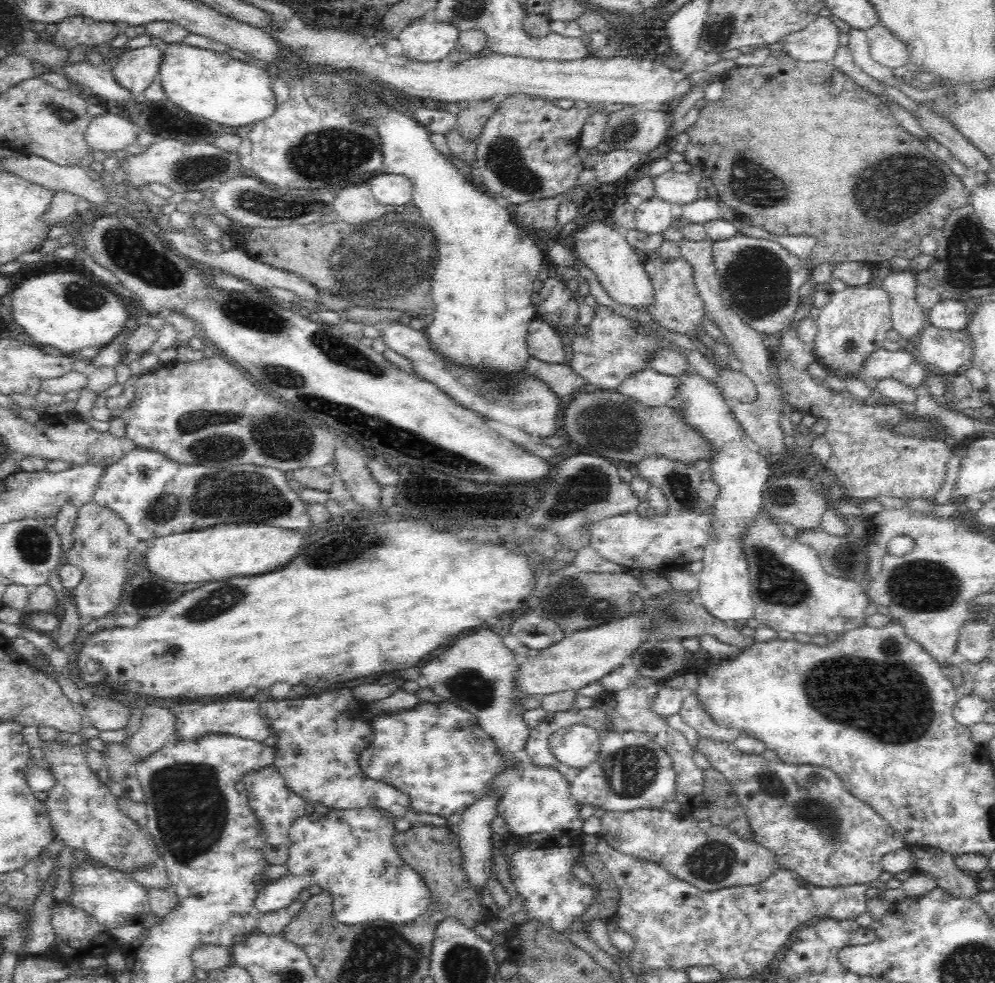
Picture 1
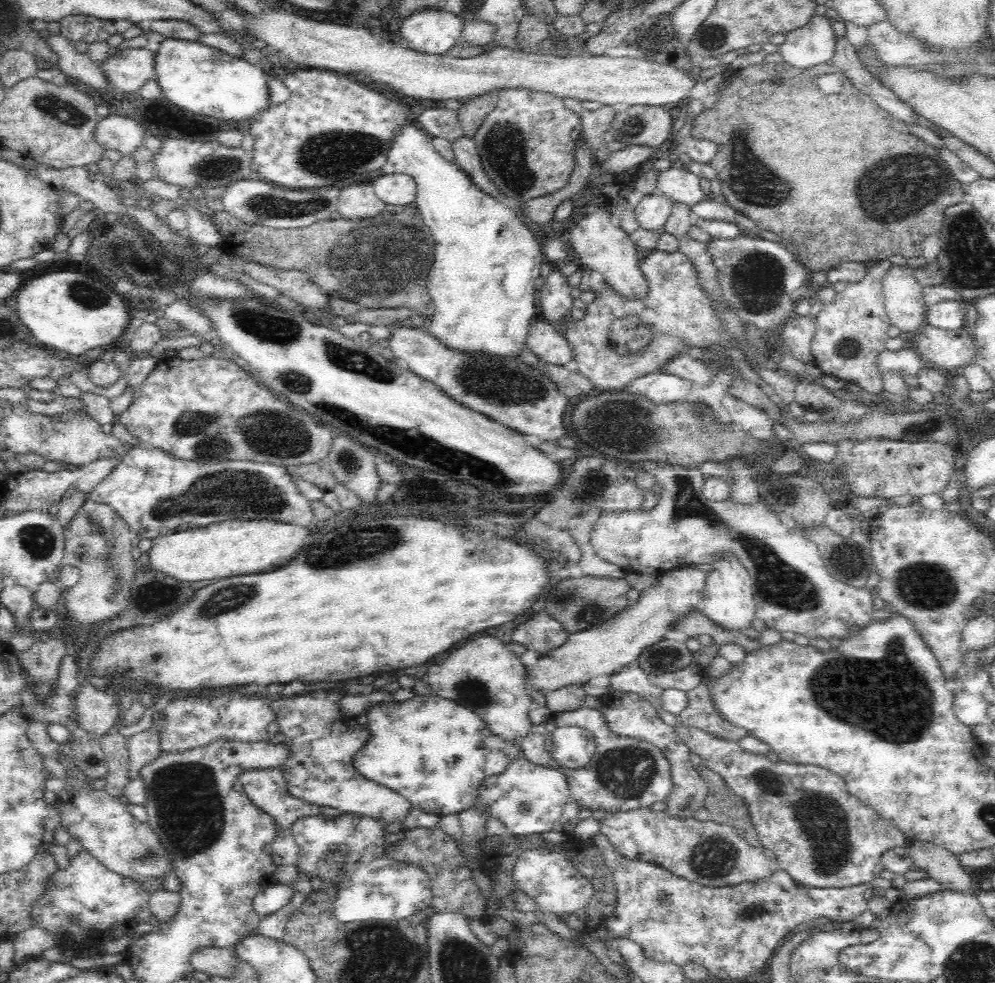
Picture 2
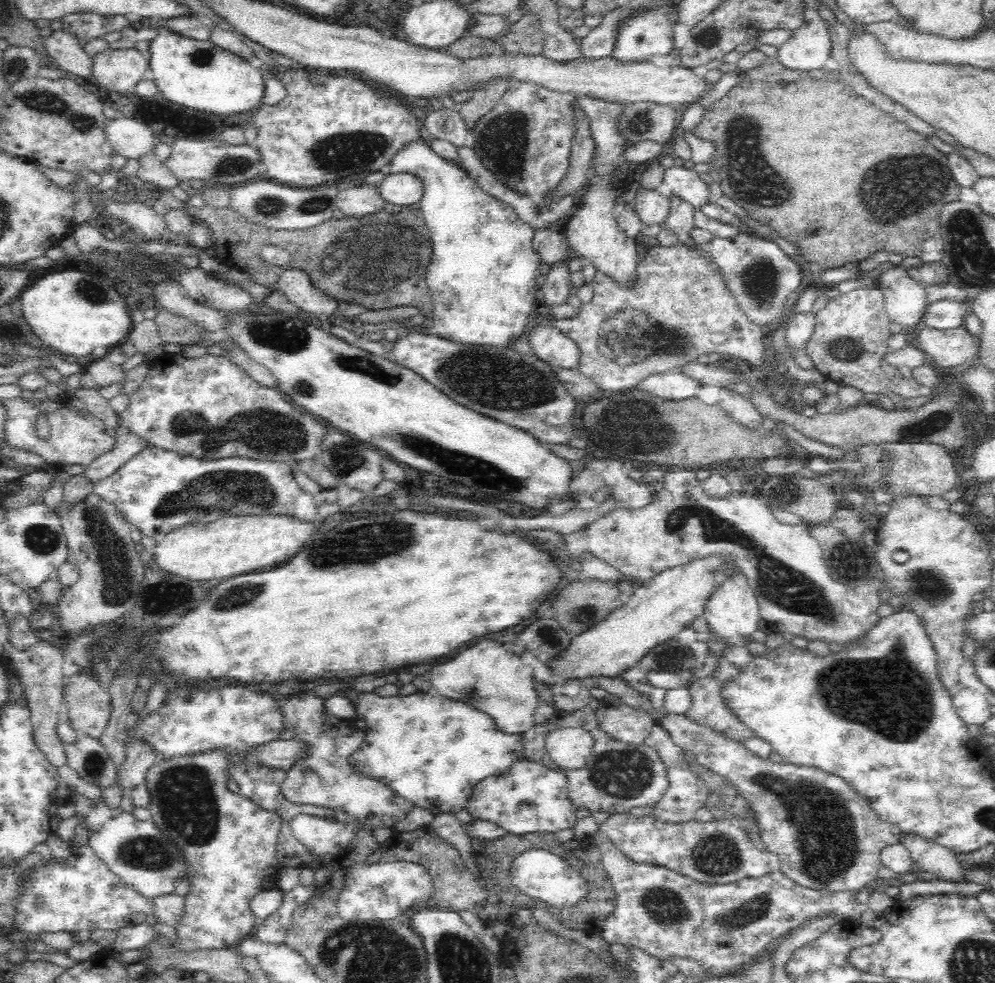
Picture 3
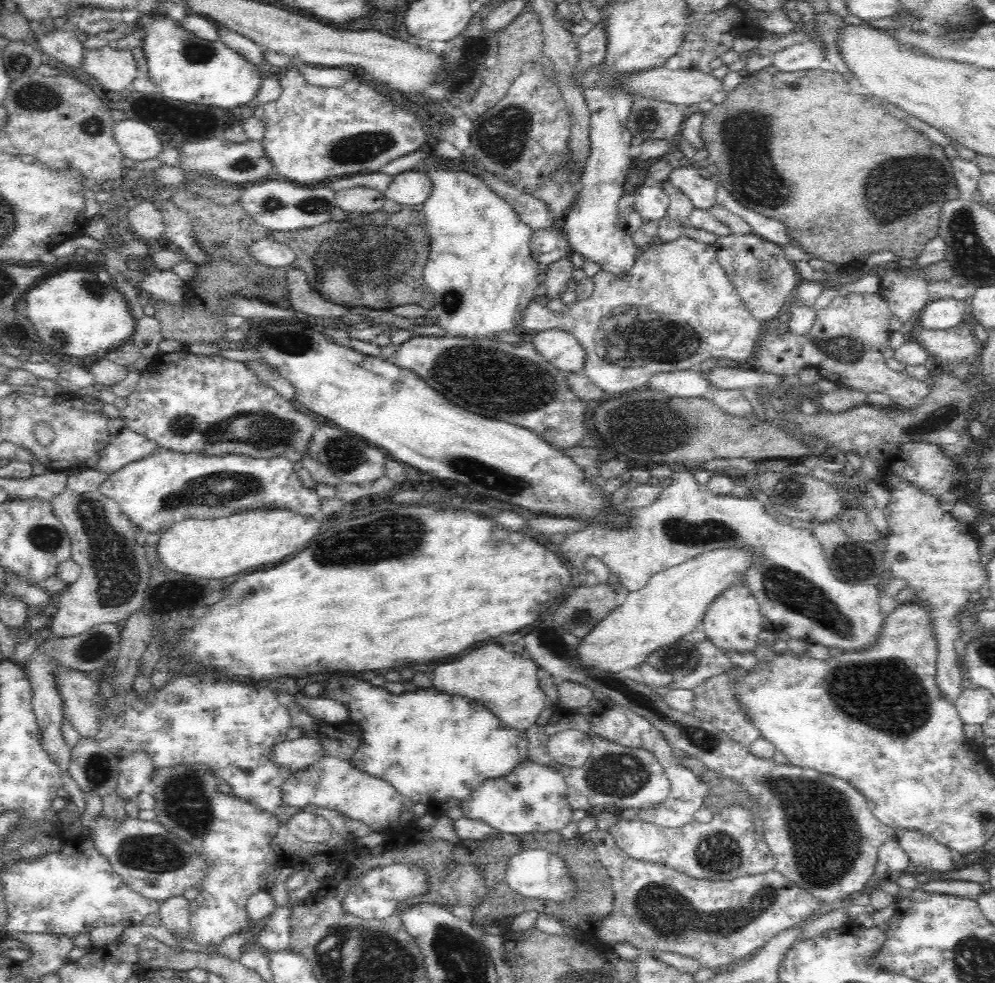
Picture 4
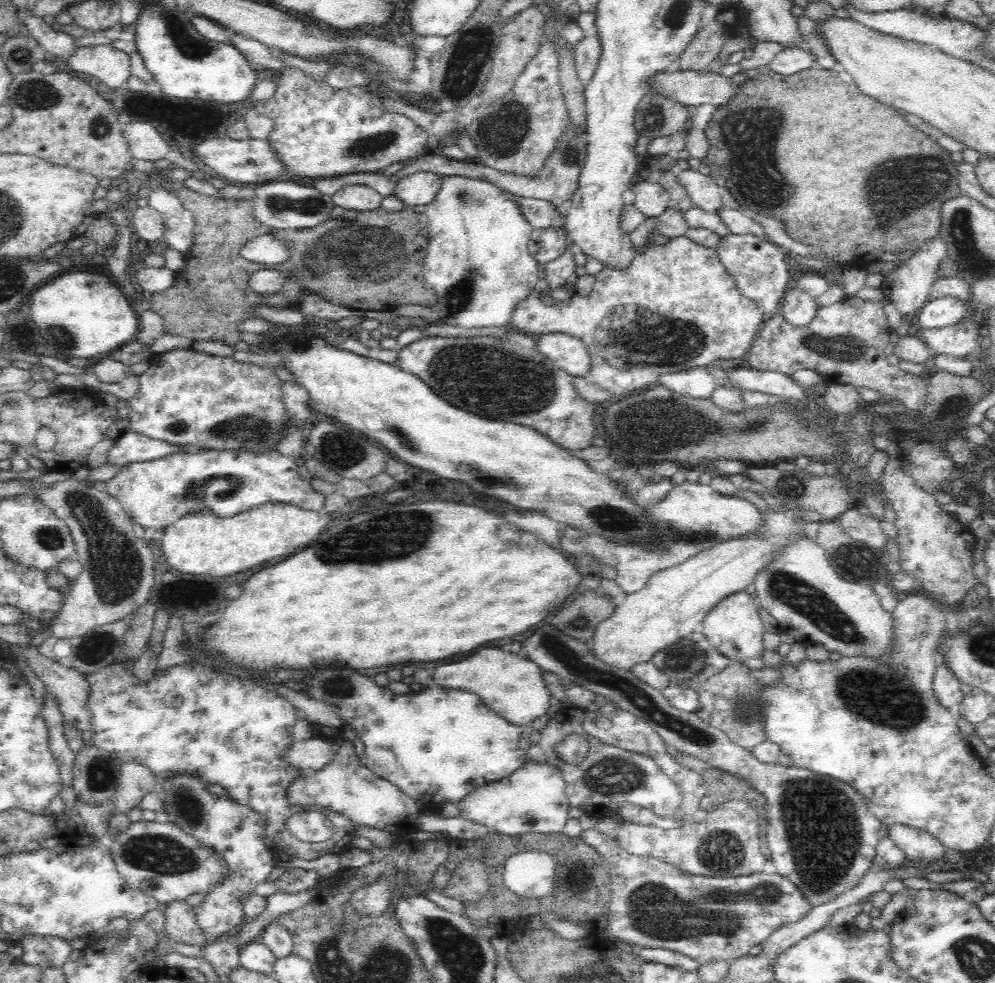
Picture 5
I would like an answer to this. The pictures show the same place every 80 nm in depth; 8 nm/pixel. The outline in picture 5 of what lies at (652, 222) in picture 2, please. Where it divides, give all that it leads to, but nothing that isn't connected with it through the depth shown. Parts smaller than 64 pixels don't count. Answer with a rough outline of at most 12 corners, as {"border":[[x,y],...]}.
{"border":[[660,183],[632,187],[633,205],[647,219],[662,216],[669,196]]}

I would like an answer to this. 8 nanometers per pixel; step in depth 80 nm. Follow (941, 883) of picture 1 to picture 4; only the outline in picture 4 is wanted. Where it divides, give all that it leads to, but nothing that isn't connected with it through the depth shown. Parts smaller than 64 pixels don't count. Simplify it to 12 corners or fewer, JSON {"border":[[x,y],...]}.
{"border":[[897,830],[912,866],[948,878],[954,852],[920,831]]}

